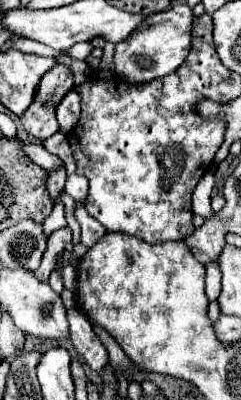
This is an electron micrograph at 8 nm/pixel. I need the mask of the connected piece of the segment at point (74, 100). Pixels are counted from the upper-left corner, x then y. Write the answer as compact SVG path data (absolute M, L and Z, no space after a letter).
M75 90L67 92L67 96L57 106L57 120L59 120L59 132L67 134L71 132L79 122L81 106L79 106L79 94Z

